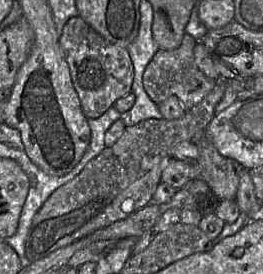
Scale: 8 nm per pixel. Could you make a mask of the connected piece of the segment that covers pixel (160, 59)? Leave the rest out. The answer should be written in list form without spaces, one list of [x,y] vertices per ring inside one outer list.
[[[189,34],[183,35],[181,44],[173,50],[158,49],[143,73],[143,86],[150,99],[159,105],[170,96],[176,96],[182,103],[185,111],[194,107],[207,96],[216,81],[205,76],[197,67],[194,60],[196,40]]]

